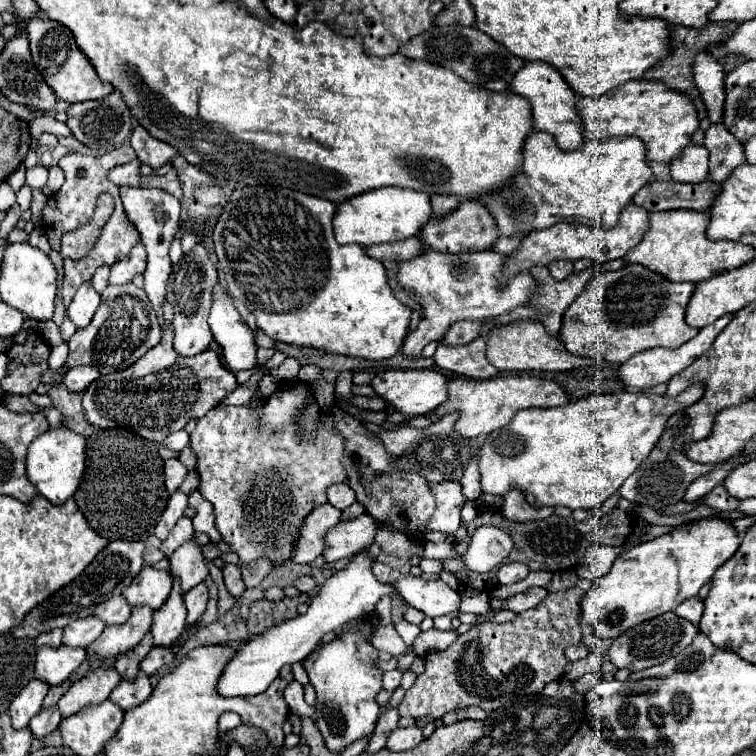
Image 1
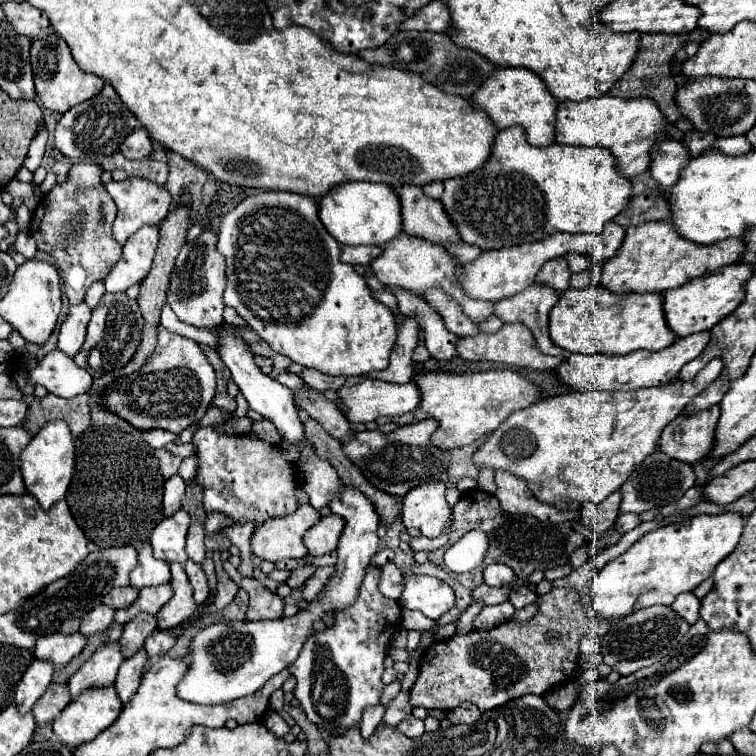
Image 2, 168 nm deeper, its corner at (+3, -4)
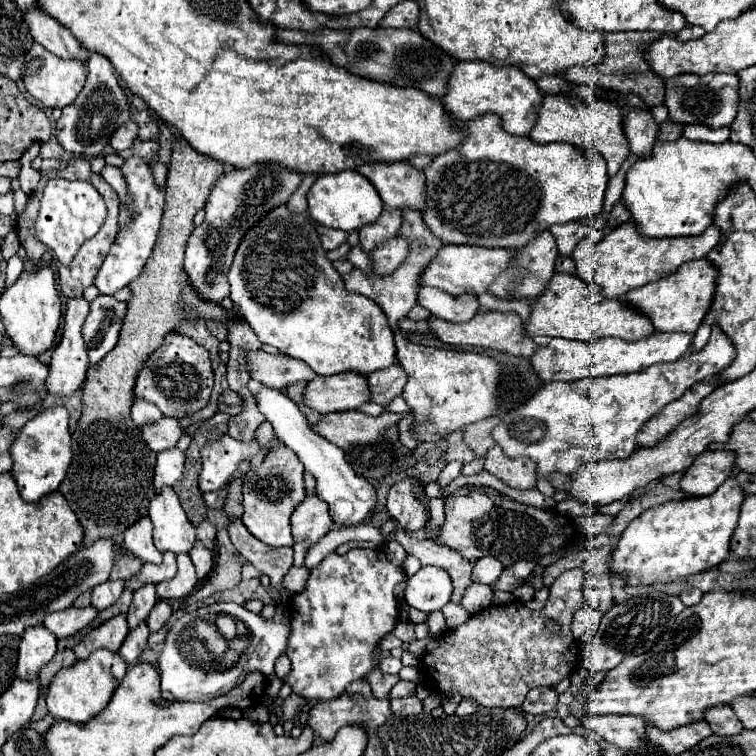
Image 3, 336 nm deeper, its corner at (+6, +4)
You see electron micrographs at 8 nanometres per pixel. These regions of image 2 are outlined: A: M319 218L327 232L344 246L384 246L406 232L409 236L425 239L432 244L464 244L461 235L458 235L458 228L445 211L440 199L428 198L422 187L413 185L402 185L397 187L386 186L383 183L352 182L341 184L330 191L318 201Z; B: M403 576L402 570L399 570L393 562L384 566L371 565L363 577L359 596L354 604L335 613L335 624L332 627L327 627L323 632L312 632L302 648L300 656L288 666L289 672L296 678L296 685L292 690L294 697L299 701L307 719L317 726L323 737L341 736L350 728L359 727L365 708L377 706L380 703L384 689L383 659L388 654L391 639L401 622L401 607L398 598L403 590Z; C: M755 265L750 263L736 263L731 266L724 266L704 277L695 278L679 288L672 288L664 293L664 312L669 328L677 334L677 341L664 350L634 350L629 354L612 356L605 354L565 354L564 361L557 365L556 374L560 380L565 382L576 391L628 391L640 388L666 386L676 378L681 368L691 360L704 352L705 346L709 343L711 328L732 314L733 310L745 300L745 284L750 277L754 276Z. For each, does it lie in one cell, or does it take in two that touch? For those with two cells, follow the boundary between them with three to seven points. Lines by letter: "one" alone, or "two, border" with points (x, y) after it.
A: two, border (394, 187), (394, 191), (400, 199), (403, 231)
B: two, border (378, 566), (377, 588), (386, 597), (397, 600)
C: two, border (709, 331), (701, 330), (678, 337)

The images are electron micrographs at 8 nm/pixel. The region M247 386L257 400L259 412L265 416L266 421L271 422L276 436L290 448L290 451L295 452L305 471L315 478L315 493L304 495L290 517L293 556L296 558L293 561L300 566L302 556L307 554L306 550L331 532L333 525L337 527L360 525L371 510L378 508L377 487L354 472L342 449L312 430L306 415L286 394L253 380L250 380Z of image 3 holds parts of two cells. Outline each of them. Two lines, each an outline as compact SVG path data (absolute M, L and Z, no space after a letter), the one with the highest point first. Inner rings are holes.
M253 380L247 386L257 400L259 412L265 416L266 421L271 422L276 436L290 451L295 452L305 471L314 476L315 495L327 502L335 525L345 527L362 524L370 511L378 508L376 484L358 476L346 460L344 451L313 431L306 415L286 394Z
M315 493L306 494L290 517L291 533L293 536L293 560L300 566L302 556L312 545L317 544L335 525L329 514L327 502L319 499Z

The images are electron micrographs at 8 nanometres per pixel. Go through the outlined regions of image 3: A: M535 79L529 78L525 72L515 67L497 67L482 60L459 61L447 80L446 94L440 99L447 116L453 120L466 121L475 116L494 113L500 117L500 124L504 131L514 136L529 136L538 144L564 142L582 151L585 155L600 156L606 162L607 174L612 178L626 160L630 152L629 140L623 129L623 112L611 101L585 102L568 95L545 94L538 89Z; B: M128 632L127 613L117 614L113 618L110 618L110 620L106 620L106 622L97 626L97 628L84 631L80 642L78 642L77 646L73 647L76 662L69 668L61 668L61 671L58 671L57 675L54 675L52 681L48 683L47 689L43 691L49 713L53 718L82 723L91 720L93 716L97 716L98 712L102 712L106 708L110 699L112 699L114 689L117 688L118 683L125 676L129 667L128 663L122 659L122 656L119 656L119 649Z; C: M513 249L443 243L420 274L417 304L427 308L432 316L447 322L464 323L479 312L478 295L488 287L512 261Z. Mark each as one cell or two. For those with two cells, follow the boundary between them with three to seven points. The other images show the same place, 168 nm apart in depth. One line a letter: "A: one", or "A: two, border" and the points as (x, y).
A: two, border (543, 95), (535, 122), (527, 133), (528, 135)
B: two, border (118, 652), (101, 648), (94, 650), (83, 659), (76, 659)
C: two, border (421, 287), (437, 287), (453, 295), (471, 293), (476, 297)

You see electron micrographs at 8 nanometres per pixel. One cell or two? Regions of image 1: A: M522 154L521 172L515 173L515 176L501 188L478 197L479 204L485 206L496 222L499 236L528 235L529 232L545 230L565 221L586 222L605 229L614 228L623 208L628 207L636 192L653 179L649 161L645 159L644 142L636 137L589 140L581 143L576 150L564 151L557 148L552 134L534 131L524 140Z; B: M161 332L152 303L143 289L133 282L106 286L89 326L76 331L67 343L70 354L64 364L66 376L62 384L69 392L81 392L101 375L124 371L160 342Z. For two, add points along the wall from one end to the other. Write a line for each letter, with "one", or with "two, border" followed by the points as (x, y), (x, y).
A: one
B: two, border (64, 370), (79, 365), (92, 365), (100, 375)

